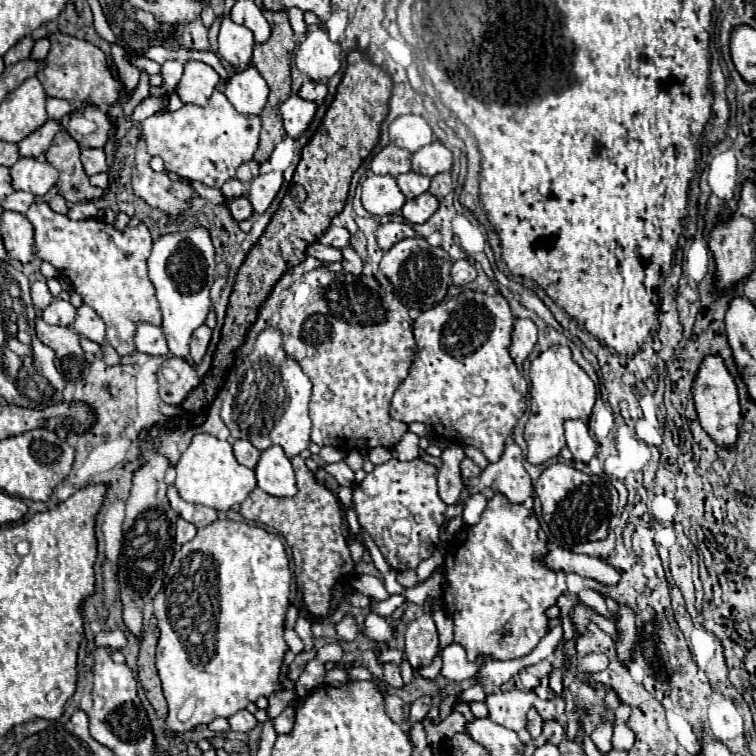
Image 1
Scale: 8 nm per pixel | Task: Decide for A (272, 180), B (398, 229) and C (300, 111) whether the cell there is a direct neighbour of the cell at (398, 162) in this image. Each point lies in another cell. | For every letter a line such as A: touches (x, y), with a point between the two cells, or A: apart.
A: apart
B: apart
C: apart

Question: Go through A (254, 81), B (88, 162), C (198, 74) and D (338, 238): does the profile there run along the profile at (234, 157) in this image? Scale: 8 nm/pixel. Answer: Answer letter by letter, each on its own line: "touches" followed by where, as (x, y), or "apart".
A: touches (234, 106)
B: apart
C: touches (199, 104)
D: apart

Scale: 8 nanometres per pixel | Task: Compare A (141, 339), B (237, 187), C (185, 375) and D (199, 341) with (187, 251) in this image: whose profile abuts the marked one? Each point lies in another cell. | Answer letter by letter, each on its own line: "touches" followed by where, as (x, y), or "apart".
A: touches (165, 339)
B: apart
C: touches (182, 358)
D: touches (190, 339)

